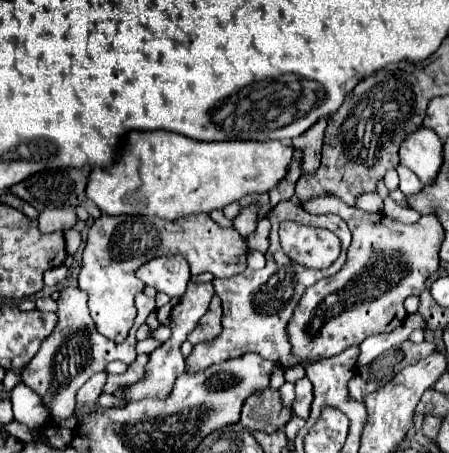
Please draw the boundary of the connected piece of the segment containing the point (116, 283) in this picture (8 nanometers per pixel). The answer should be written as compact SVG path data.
M102 214L88 230L78 286L90 294L90 314L98 330L120 344L126 340L136 318L134 298L144 288L144 284L134 276L138 266L158 256L180 254L188 260L192 274L210 272L216 278L230 278L246 270L246 250L248 246L240 236L236 236L236 230L218 226L208 214L196 214L174 222L152 216Z

